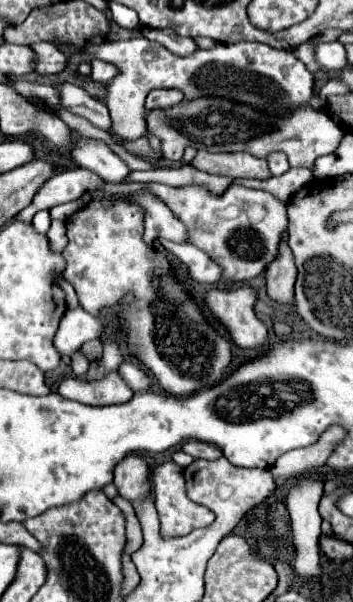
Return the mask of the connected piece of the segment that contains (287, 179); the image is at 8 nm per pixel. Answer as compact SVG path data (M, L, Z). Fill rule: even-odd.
M289 169L281 177L271 177L271 179L265 179L265 181L236 178L233 183L241 183L241 185L247 185L247 187L253 187L253 189L263 189L263 191L275 193L277 197L281 197L287 203L311 179L313 179L313 175L307 169Z

